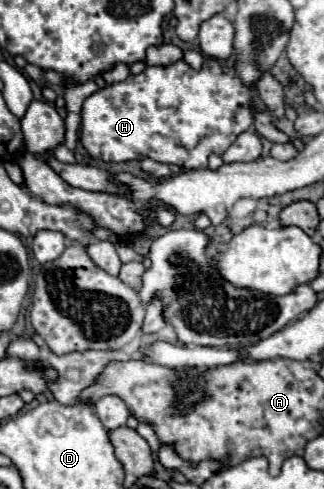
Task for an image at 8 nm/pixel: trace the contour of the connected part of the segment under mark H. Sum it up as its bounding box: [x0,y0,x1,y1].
[81,59,253,169]

